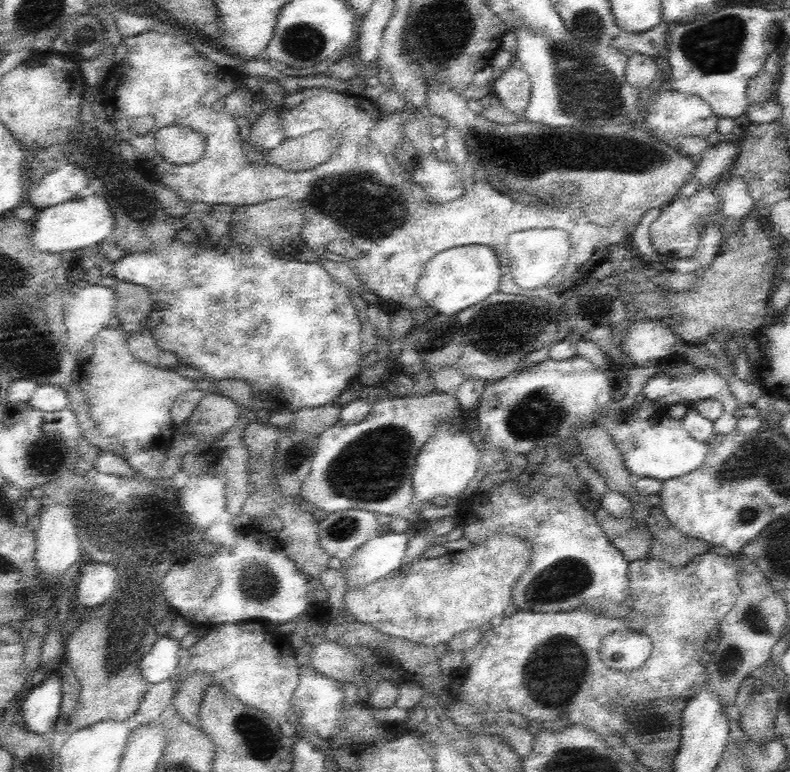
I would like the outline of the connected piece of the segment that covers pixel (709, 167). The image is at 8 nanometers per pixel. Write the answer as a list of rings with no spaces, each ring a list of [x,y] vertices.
[[[720,141],[708,147],[702,156],[698,156],[694,180],[699,185],[699,189],[707,188],[712,180],[716,180],[722,172],[727,171],[739,152],[739,145],[734,142]]]

